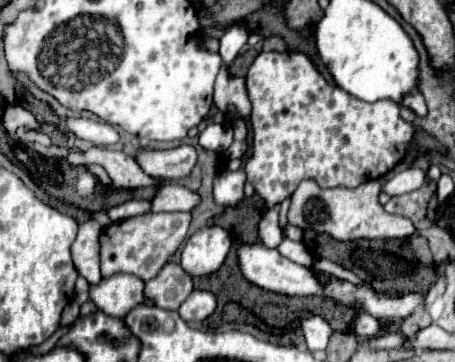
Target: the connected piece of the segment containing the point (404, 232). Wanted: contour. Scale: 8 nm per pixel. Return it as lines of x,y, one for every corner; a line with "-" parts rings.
301,181
291,195
289,223
301,229
313,229
317,233
327,233
337,241
357,241
357,239
407,239
413,235
415,227
409,219
401,215
391,215
379,203
383,183
367,181
357,189
321,189
315,181

